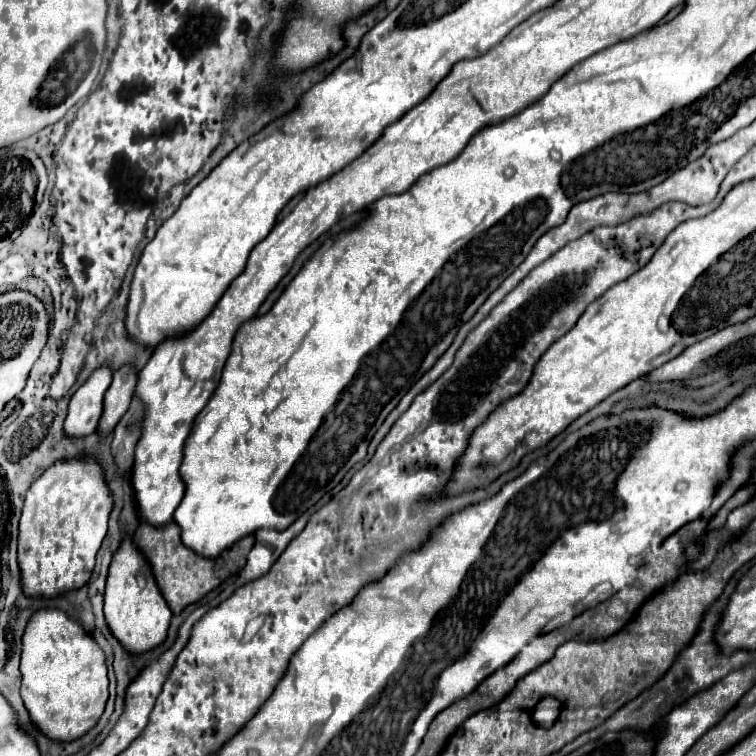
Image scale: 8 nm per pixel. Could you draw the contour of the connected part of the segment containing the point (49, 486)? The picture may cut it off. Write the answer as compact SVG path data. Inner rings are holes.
M86 455L56 461L28 489L18 537L22 587L32 597L56 597L88 583L96 553L108 531L114 499L104 481L104 467Z

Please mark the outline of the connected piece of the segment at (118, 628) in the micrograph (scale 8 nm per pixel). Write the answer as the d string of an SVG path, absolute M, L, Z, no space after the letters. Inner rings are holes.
M124 537L120 541L120 547L116 549L116 553L112 555L112 561L108 567L108 579L106 579L106 593L104 593L104 615L106 615L106 621L108 621L114 637L130 653L144 653L152 647L158 647L166 639L172 611L166 605L166 599L162 597L162 593L156 585L150 565L146 563L142 551L134 545L132 537ZM138 569L144 569L144 573L146 573L144 587L140 587L136 583Z

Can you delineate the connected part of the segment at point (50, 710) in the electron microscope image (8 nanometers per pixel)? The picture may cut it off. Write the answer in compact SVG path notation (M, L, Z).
M38 609L22 635L22 699L36 725L50 739L74 741L92 729L108 699L106 655L84 629L62 609Z

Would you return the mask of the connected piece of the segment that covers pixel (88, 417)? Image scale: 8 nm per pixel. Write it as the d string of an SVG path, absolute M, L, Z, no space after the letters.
M100 365L100 369L94 369L92 375L78 387L78 391L70 399L68 417L64 421L64 431L68 435L88 435L96 431L98 421L102 417L102 403L104 393L110 387L112 371L108 365Z

